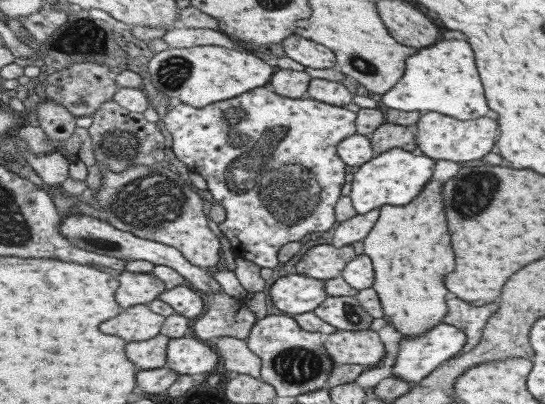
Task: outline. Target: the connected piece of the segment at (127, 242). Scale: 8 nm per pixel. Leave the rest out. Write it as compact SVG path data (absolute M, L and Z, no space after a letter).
M79 213L79 215L63 215L61 216L60 233L63 234L63 238L69 240L71 244L81 248L83 250L92 251L99 255L106 255L109 257L116 257L123 261L135 261L143 260L153 265L166 265L171 269L174 269L182 278L191 283L192 288L198 293L219 293L221 290L217 280L211 276L211 273L202 267L197 267L192 263L189 263L179 250L165 245L163 243L157 243L153 240L141 239L135 237L135 235L119 231L114 229L107 221L101 218L93 218Z

